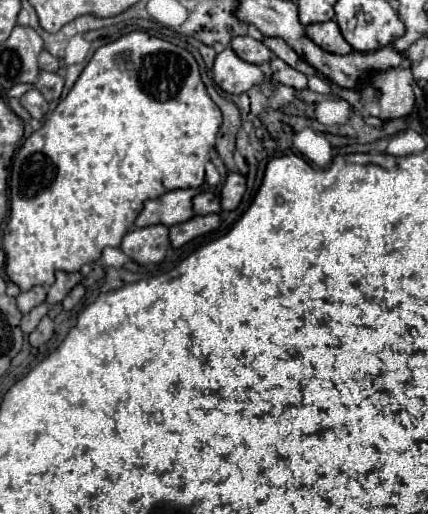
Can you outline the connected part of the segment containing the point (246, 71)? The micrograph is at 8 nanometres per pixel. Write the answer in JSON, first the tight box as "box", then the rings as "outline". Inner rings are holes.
{"box":[213,48,265,94],"outline":[[[225,48],[215,58],[213,80],[227,94],[243,94],[243,92],[251,90],[253,86],[259,86],[263,82],[263,78],[265,78],[265,74],[259,66],[239,60],[239,56],[235,56],[235,52],[231,48]]]}

